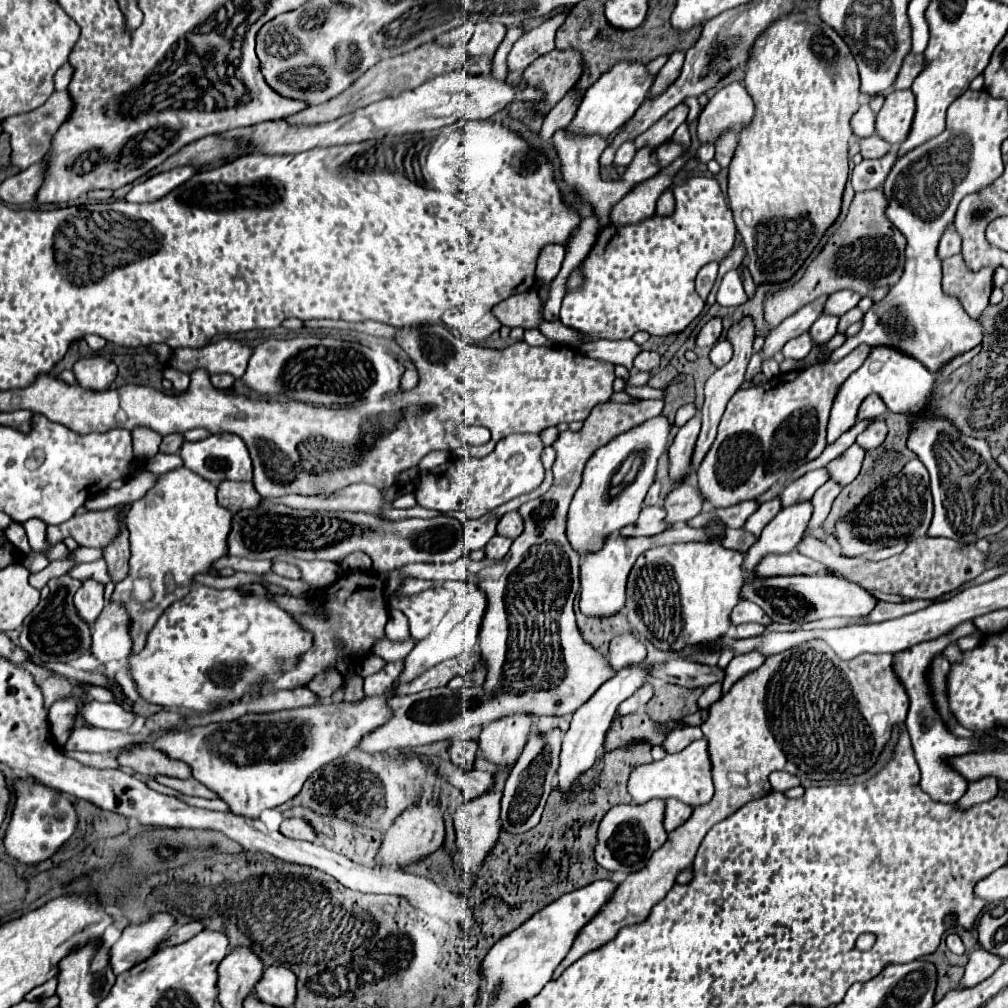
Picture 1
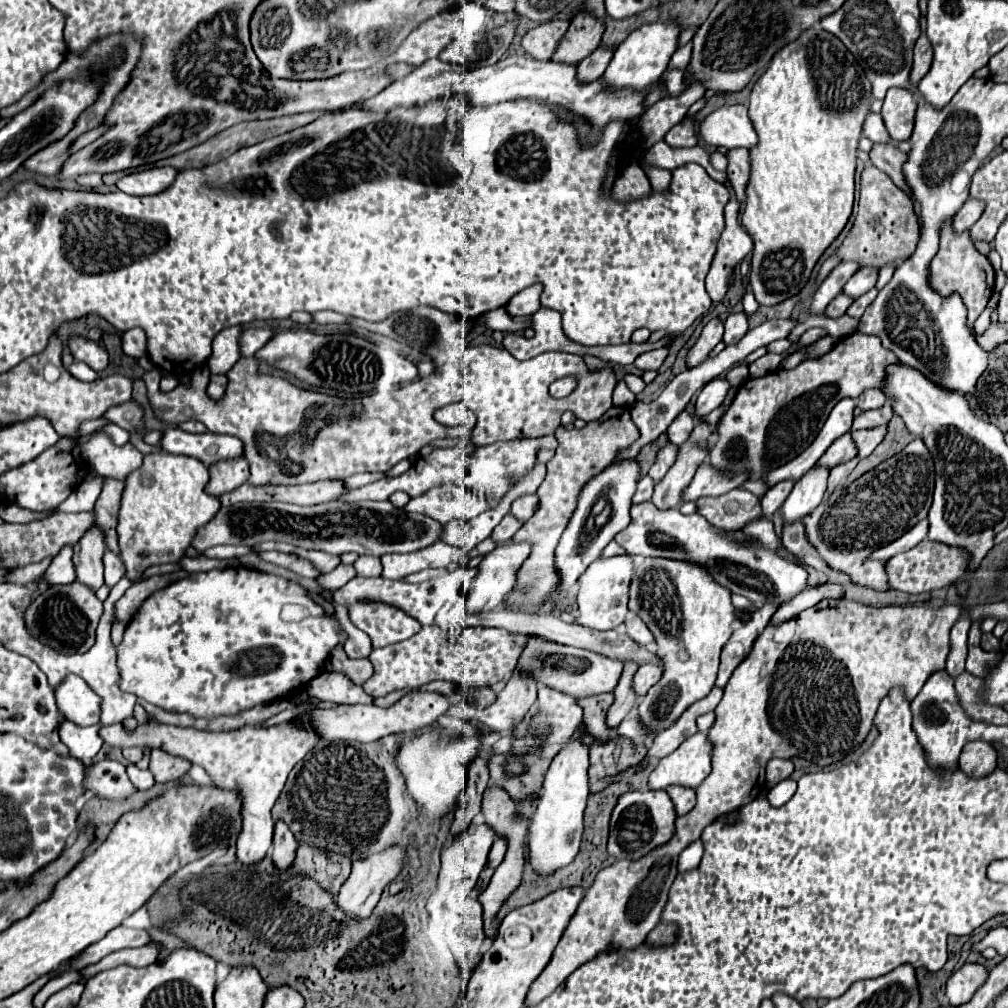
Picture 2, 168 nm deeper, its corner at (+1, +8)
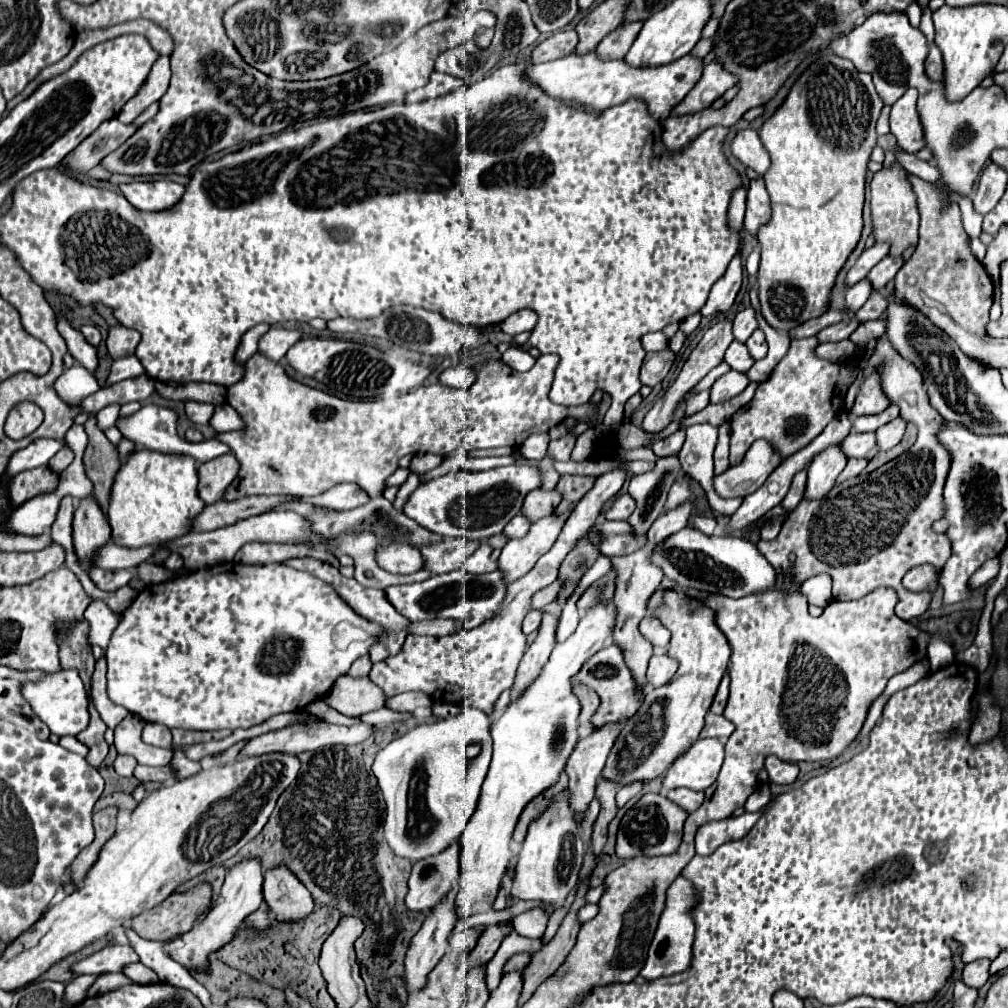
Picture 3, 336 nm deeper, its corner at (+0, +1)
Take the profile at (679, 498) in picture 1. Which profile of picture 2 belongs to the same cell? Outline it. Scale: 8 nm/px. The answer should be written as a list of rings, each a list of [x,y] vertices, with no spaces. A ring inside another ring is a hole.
[[[702,464],[696,470],[696,476],[682,492],[682,502],[696,502],[704,496],[722,496],[730,492],[732,488],[740,486],[748,480],[748,474],[734,474],[732,478],[726,478],[726,474],[718,474],[718,470],[712,470],[710,464]]]

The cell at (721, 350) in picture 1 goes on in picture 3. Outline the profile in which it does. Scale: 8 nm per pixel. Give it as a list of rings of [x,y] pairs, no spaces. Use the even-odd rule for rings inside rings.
[[[747,307],[747,309],[743,309],[743,311],[739,311],[739,313],[735,315],[735,321],[733,321],[733,335],[735,335],[737,341],[745,343],[757,327],[759,327],[759,325],[757,325],[755,309],[753,309],[753,307]]]

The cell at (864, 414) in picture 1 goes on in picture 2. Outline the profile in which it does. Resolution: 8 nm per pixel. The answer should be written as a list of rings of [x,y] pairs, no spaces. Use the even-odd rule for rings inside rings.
[[[878,388],[864,390],[864,392],[858,396],[858,408],[860,408],[860,410],[874,410],[874,408],[882,408],[884,402],[886,402],[886,396],[884,396],[882,390],[878,390]]]

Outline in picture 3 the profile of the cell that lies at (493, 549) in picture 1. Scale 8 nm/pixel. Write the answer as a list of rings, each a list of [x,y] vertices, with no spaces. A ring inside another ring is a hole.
[[[515,515],[515,517],[507,523],[507,527],[503,529],[503,533],[505,533],[509,539],[513,539],[513,537],[523,537],[523,535],[529,531],[529,527],[531,527],[531,521],[529,521],[525,515]]]

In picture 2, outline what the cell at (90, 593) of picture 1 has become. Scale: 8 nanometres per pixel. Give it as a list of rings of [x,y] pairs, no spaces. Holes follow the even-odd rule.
[[[94,526],[82,542],[74,544],[74,568],[76,568],[76,582],[86,584],[92,590],[98,590],[104,584],[102,574],[102,554],[106,550],[102,532]]]

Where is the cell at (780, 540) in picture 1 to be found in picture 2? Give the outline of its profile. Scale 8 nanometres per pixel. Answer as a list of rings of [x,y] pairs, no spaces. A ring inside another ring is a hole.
[[[812,468],[794,484],[790,496],[780,506],[784,524],[802,520],[806,514],[810,514],[822,502],[822,496],[826,492],[828,472],[830,472],[828,468]]]

